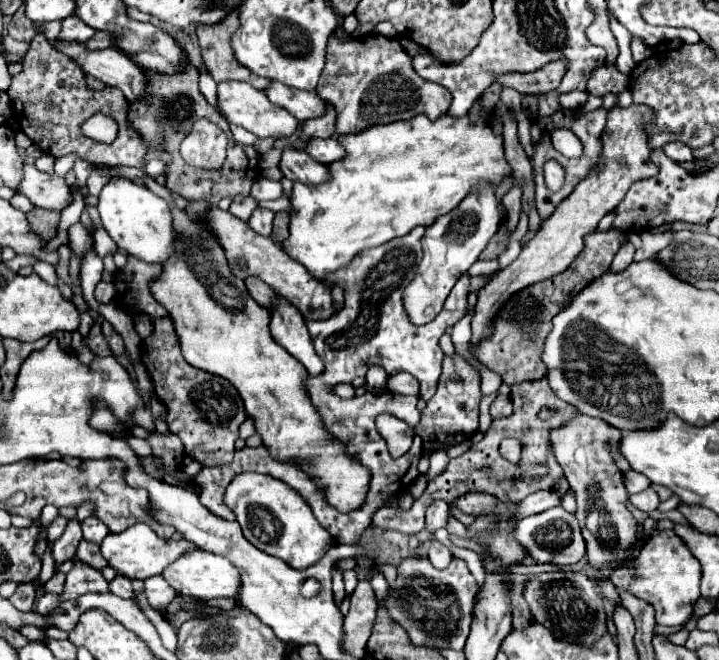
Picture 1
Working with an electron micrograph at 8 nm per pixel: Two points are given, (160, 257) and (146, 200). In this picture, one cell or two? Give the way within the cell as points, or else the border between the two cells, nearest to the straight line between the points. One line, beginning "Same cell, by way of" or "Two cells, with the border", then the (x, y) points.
Same cell, by way of (142, 228)

